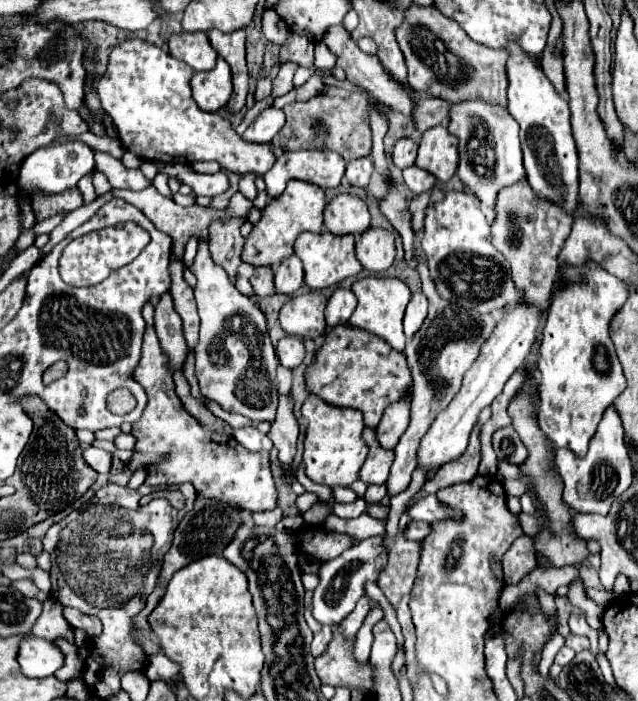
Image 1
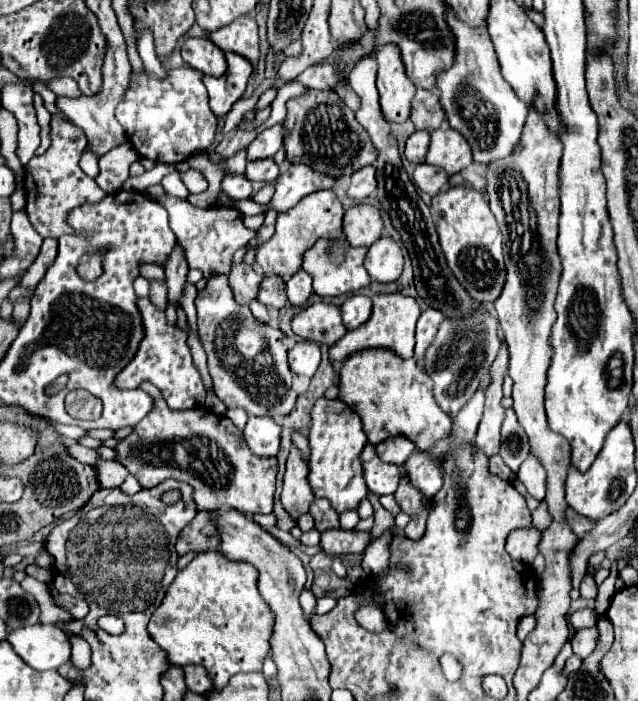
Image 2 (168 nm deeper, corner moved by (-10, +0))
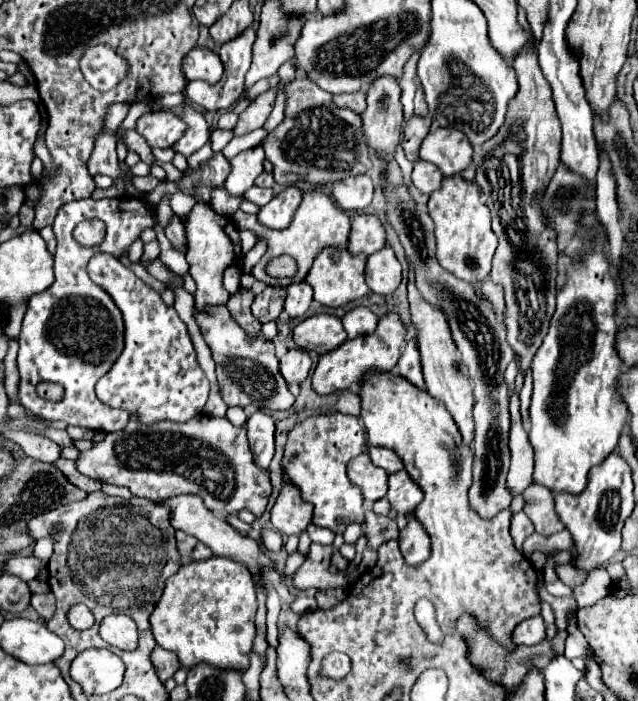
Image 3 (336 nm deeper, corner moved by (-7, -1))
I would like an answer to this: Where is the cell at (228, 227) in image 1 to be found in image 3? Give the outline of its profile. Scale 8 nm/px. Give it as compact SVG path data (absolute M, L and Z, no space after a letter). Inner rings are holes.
M239 288L235 294L229 296L229 302L227 302L231 316L247 332L247 336L259 336L259 328L261 328L259 320L255 320L255 316L251 314L253 298L255 298L255 294L251 290Z

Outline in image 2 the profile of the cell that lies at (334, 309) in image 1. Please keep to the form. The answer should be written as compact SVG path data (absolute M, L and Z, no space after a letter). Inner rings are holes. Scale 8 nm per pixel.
M354 295L344 301L342 305L342 319L348 329L358 329L362 323L370 319L372 301L364 295Z

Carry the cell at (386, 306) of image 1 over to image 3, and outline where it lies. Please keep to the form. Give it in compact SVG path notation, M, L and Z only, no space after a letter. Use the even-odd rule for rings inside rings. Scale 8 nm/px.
M387 312L379 318L377 330L367 336L357 336L355 340L345 340L339 348L321 356L315 374L313 374L313 388L319 394L331 394L335 390L353 390L359 386L361 378L375 370L375 372L389 372L395 368L401 352L401 344L405 342L407 326L397 312Z

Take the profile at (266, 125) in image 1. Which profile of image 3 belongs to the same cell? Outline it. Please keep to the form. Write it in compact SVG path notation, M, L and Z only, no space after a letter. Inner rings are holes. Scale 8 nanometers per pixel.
M261 146L237 154L231 160L231 174L225 180L227 192L235 196L243 196L243 192L253 186L253 180L263 172L263 160L265 160L265 152Z

